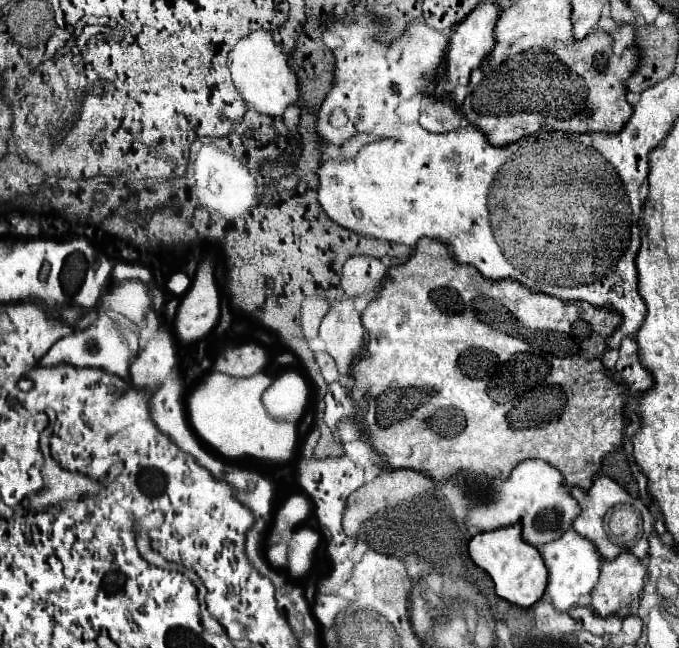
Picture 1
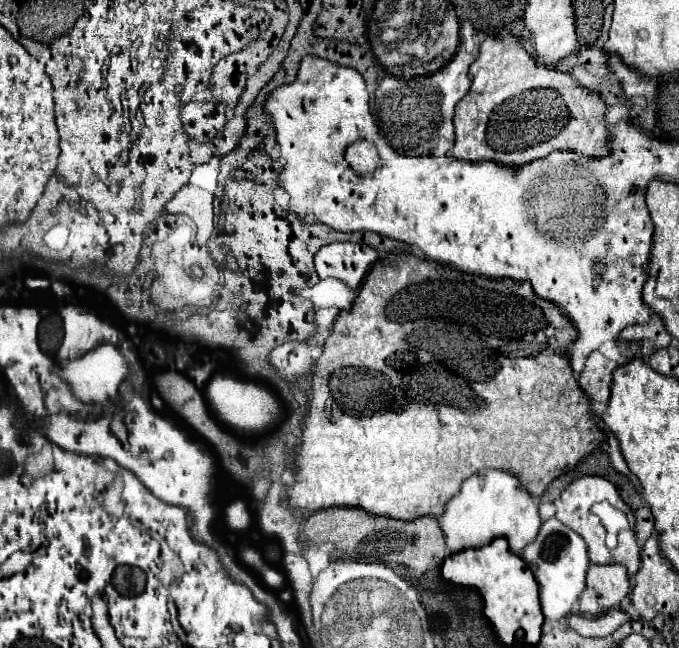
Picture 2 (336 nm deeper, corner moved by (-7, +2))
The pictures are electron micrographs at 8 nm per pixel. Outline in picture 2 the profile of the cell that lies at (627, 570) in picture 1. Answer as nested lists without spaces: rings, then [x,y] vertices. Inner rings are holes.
[[[590,564],[586,576],[586,588],[580,596],[582,614],[598,616],[608,612],[608,608],[620,606],[622,598],[630,592],[628,572],[622,564],[594,566]]]

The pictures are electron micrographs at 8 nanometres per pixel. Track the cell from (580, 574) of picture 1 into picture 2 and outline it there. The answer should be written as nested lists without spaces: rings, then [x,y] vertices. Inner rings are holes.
[[[550,518],[542,524],[538,538],[524,548],[522,558],[540,584],[540,604],[544,616],[550,620],[562,620],[570,616],[578,606],[586,582],[586,570],[590,564],[586,554],[586,542],[582,540],[582,536],[564,526],[560,520]]]

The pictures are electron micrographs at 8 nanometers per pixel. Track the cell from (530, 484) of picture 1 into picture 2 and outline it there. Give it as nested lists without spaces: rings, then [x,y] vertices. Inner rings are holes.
[[[480,470],[470,476],[460,492],[448,500],[446,510],[440,518],[440,526],[446,536],[446,546],[452,552],[460,552],[466,548],[478,548],[494,540],[496,536],[504,536],[510,542],[510,550],[520,556],[524,546],[536,540],[542,518],[538,514],[538,502],[530,496],[530,492],[504,470]]]

